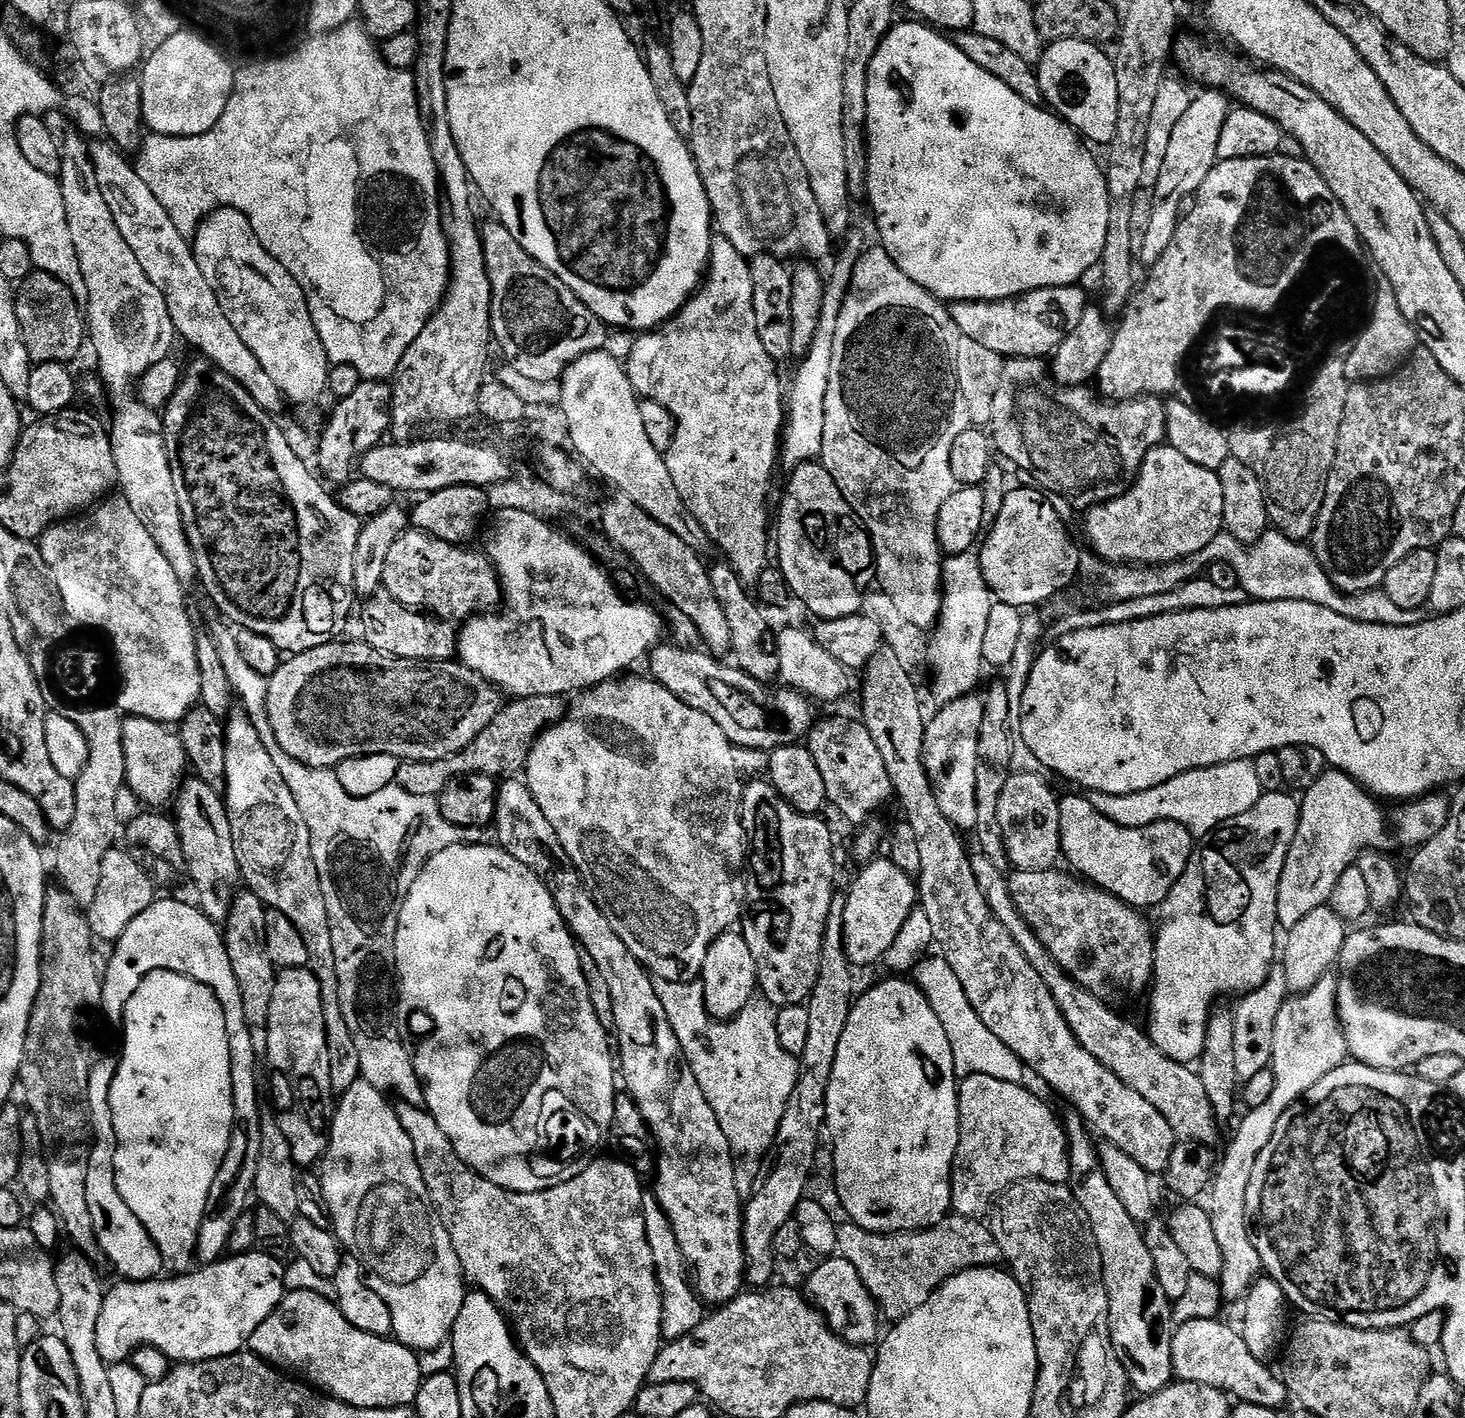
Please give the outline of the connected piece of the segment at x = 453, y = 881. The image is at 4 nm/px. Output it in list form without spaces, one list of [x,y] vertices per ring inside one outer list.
[[[488,842],[450,846],[446,850],[442,850],[438,854],[431,856],[426,862],[426,866],[418,874],[414,886],[410,886],[404,903],[400,906],[399,928],[398,934],[396,935],[398,999],[395,1001],[394,1011],[396,1013],[396,1025],[404,1036],[404,1042],[408,1046],[408,1051],[412,1054],[412,1065],[418,1074],[421,1086],[424,1087],[423,1107],[434,1118],[434,1122],[438,1122],[442,1134],[446,1134],[446,1138],[452,1144],[452,1149],[456,1151],[458,1158],[464,1164],[468,1165],[469,1168],[473,1168],[480,1176],[485,1176],[490,1182],[494,1182],[494,1186],[505,1188],[511,1192],[541,1192],[542,1190],[553,1188],[562,1182],[566,1182],[574,1174],[572,1163],[575,1162],[576,1156],[584,1156],[591,1148],[598,1147],[599,1144],[603,1142],[604,1136],[606,1140],[606,1137],[612,1131],[614,1102],[618,1095],[618,1089],[616,1089],[616,1084],[618,1088],[618,1068],[614,1063],[614,1048],[610,1043],[609,1029],[602,1022],[598,1022],[598,1014],[594,1010],[594,1006],[590,1006],[590,997],[586,990],[586,981],[582,976],[579,952],[580,948],[577,945],[576,939],[572,937],[572,932],[566,926],[562,914],[558,914],[558,906],[554,906],[554,898],[550,898],[550,890],[546,890],[546,886],[538,878],[538,874],[534,874],[534,870],[530,870],[530,866],[522,866],[522,862],[518,862],[518,858],[514,858],[509,852],[505,852],[503,848],[493,846]]]

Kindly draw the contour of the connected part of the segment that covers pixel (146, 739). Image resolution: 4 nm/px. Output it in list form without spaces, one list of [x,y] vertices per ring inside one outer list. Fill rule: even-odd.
[[[130,716],[122,726],[122,750],[126,764],[126,786],[134,790],[141,805],[152,810],[164,810],[175,801],[189,767],[186,750],[179,735],[169,725],[159,724],[150,718]]]

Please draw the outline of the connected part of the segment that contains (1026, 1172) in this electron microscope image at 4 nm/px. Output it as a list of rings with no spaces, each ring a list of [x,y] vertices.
[[[990,1074],[965,1076],[958,1084],[960,1137],[952,1163],[952,1212],[958,1216],[984,1218],[989,1215],[994,1201],[1019,1180],[1045,1180],[1067,1184],[1070,1178],[1070,1158],[1064,1126],[1024,1084],[1002,1082]]]

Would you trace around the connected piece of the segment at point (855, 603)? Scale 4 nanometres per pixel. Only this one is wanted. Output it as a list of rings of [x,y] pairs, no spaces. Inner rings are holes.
[[[819,462],[799,464],[791,469],[788,486],[783,489],[780,515],[780,561],[778,567],[791,588],[791,595],[801,600],[816,615],[817,621],[857,615],[864,604],[864,591],[874,584],[872,539],[864,531],[852,508],[842,498],[842,490],[834,486],[834,478]]]

